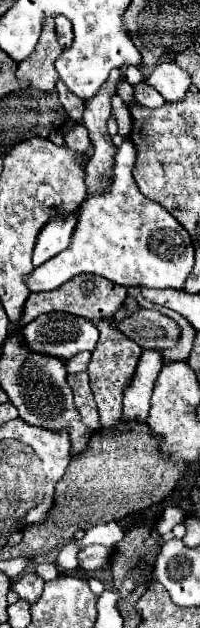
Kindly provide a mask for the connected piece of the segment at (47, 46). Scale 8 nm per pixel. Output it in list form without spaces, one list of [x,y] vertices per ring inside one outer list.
[[[55,16],[45,18],[41,38],[35,50],[23,62],[19,62],[17,76],[27,78],[37,90],[55,90],[55,82],[59,76],[53,62],[61,54],[61,50],[63,48],[59,46],[55,34]]]

